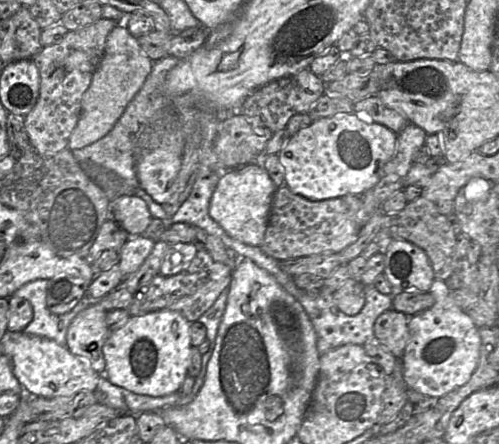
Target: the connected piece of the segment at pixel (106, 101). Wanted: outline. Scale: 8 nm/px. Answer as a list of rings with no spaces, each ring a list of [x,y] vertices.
[[[118,22],[107,37],[104,55],[83,95],[82,112],[70,135],[68,148],[81,149],[104,137],[141,89],[152,66],[153,61],[144,54],[137,37],[128,31],[123,22]]]

